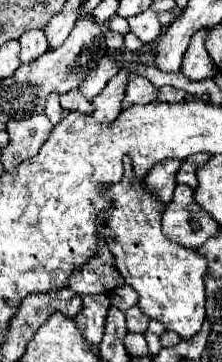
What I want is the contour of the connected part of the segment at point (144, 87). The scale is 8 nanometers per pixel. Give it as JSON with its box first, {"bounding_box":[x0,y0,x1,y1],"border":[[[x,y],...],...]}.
{"bounding_box":[121,73,157,109],"border":[[[129,73],[127,89],[125,89],[125,97],[121,101],[121,107],[127,109],[135,103],[141,103],[141,105],[151,103],[151,101],[155,101],[155,91],[157,91],[157,87],[151,85],[147,79],[143,79],[137,73]]]}

